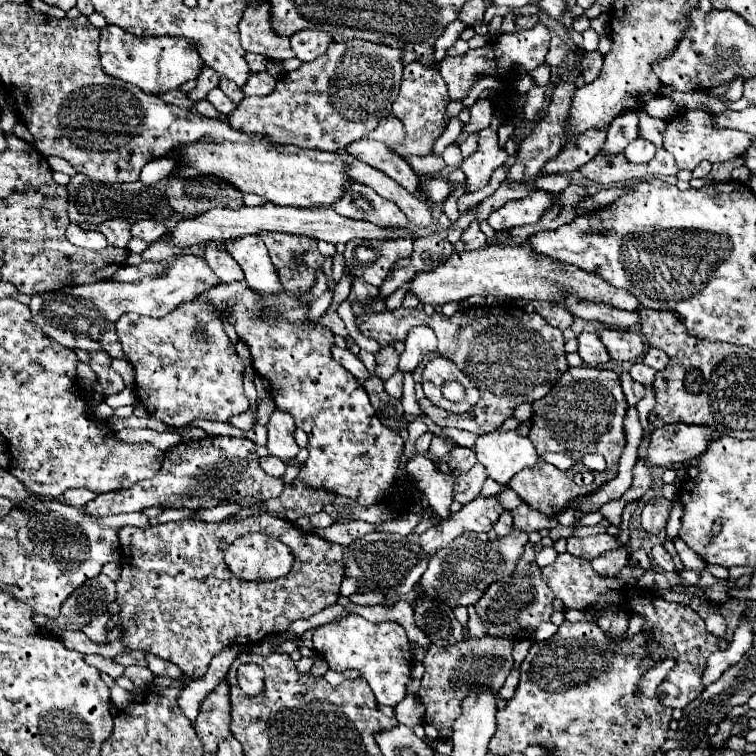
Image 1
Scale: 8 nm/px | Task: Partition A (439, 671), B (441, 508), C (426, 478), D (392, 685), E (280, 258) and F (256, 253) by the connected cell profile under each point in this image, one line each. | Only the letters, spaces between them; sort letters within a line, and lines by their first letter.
A
B C
D
E
F

